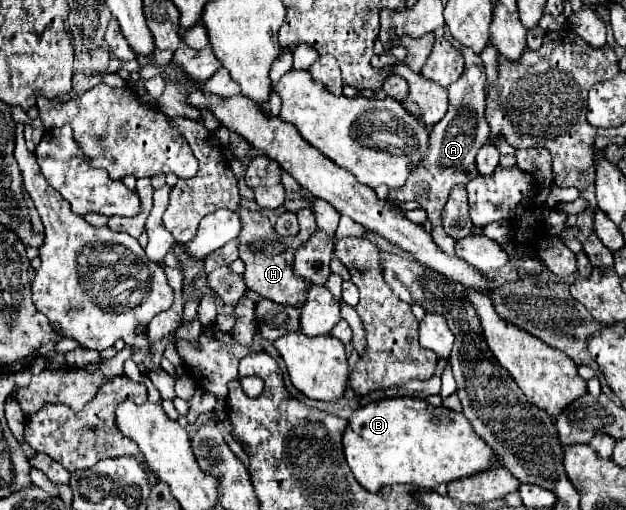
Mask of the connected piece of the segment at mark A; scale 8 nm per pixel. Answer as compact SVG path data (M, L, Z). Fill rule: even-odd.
M444 26L444 30L446 30L444 38L448 42L452 42L464 56L464 62L466 62L464 74L458 78L458 82L448 86L450 106L448 106L446 116L442 118L442 122L434 124L432 130L430 130L430 148L426 152L426 156L416 166L416 170L412 172L412 176L408 178L404 188L390 190L388 200L398 200L398 202L416 200L428 212L428 218L434 226L434 232L432 232L434 242L446 254L454 254L456 240L452 236L446 236L446 232L442 228L442 208L444 208L444 204L448 200L448 194L450 194L454 184L468 184L468 180L478 176L476 154L490 140L490 126L486 124L486 116L484 116L484 112L486 112L486 90L484 90L486 72L484 72L484 64L482 64L478 54L470 52L470 48L466 48L462 44L456 44L446 26Z

